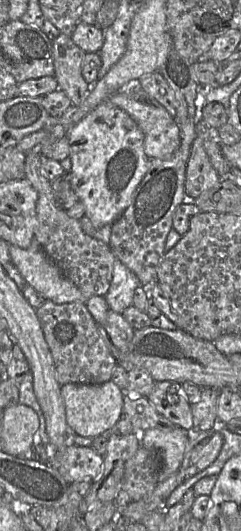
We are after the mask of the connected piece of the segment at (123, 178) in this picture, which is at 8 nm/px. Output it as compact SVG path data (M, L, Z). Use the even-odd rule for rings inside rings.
M105 100L67 132L72 161L71 183L86 207L85 215L95 227L113 224L131 202L132 195L145 176L150 159L145 153L144 134L136 122L122 109Z

